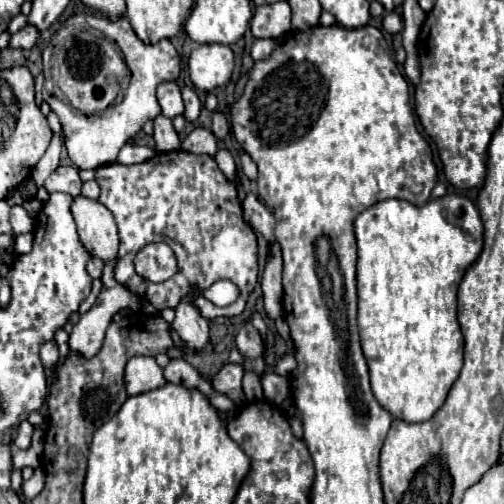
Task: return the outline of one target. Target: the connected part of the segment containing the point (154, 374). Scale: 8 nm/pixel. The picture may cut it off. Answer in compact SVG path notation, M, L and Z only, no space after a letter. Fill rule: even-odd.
M136 356L128 360L124 380L130 396L150 392L166 384L166 378L162 376L162 368L156 364L154 358L146 358L146 356Z

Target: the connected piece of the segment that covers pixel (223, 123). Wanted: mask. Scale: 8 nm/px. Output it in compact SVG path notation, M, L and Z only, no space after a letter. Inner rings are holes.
M224 110L214 112L212 116L212 132L216 134L216 138L224 138L228 134L228 114Z

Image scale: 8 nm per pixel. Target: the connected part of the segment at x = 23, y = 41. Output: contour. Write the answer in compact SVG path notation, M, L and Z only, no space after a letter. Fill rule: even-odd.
M24 26L22 30L18 30L16 34L12 34L10 38L10 48L22 48L28 50L36 44L38 40L38 30L34 26Z

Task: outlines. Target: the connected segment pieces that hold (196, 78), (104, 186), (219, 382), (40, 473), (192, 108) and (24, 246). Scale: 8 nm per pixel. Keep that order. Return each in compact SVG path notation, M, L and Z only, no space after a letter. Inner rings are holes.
M202 44L188 58L190 80L198 90L212 92L224 86L234 72L234 54L224 44Z
M174 150L174 152L158 152L152 160L142 162L142 164L132 164L132 166L122 166L122 164L106 164L96 170L96 182L100 184L100 202L114 214L116 224L118 224L118 234L120 234L120 250L118 250L118 264L114 270L114 278L126 286L130 292L138 294L140 298L148 300L154 308L176 308L184 296L188 296L192 290L206 290L212 282L216 280L232 280L240 288L240 298L226 306L218 308L214 304L208 304L208 300L198 294L194 298L194 304L198 304L198 310L202 312L204 318L212 320L216 316L238 316L244 312L246 302L250 292L258 284L258 248L256 248L256 234L252 226L242 218L242 204L238 200L236 184L230 182L222 170L216 166L212 156L202 156L202 154L192 154L184 150ZM150 242L166 242L178 260L178 272L160 282L148 282L142 280L134 272L134 256L138 254L140 248L144 248Z
M226 364L212 378L212 386L218 392L230 396L240 406L244 402L244 394L242 394L242 374L244 374L244 368L240 364Z
M38 466L38 468L34 468L34 476L22 484L22 494L24 494L24 498L34 500L34 498L42 492L44 484L46 484L46 476L44 476L44 470Z
M188 86L182 88L182 98L184 98L184 104L186 104L186 112L184 112L184 118L186 120L196 120L198 114L200 114L200 100L196 96L196 92Z
M32 233L20 234L16 236L16 240L14 242L16 255L23 255L30 252L33 246L33 240L34 236Z

